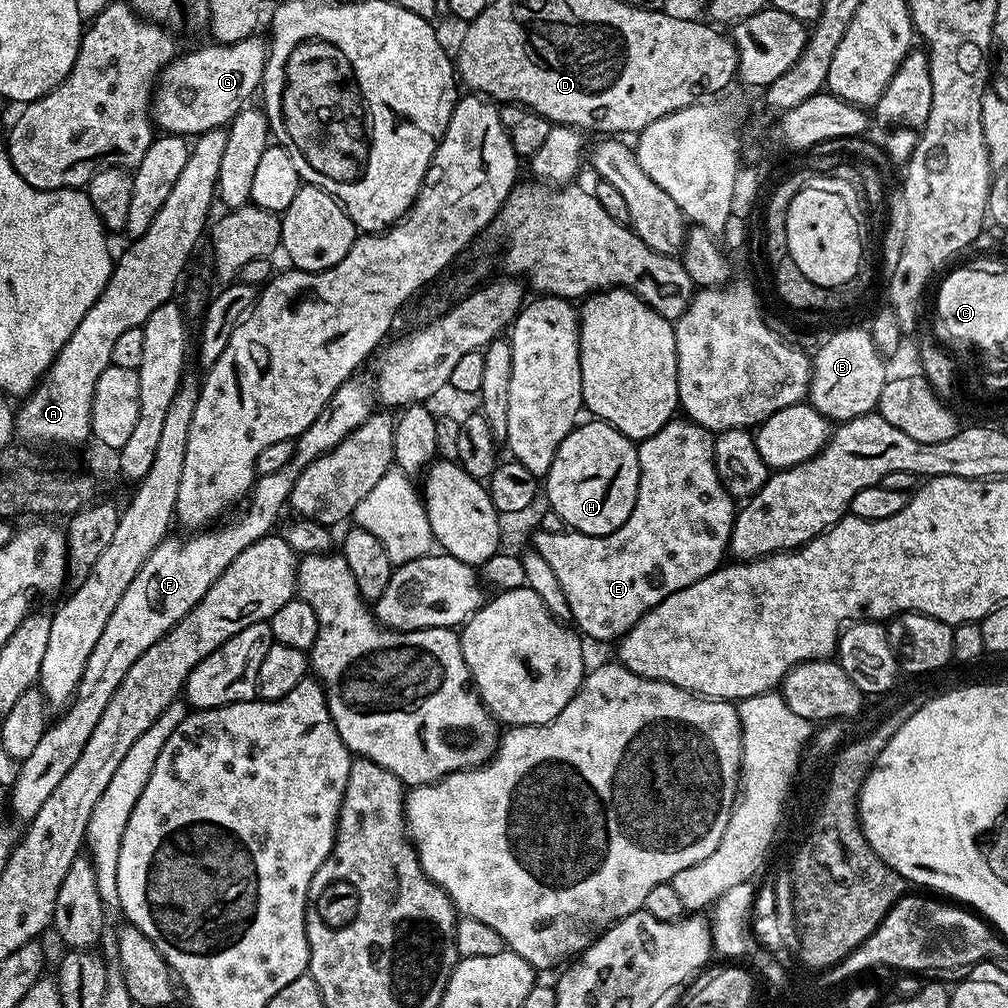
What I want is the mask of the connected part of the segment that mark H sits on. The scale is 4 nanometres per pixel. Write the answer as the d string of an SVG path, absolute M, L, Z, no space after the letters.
M588 418L577 423L572 433L558 446L558 454L546 477L548 483L547 507L556 511L571 531L587 536L608 536L628 521L634 510L638 494L640 467L638 466L637 445L627 440L617 428L604 420Z

